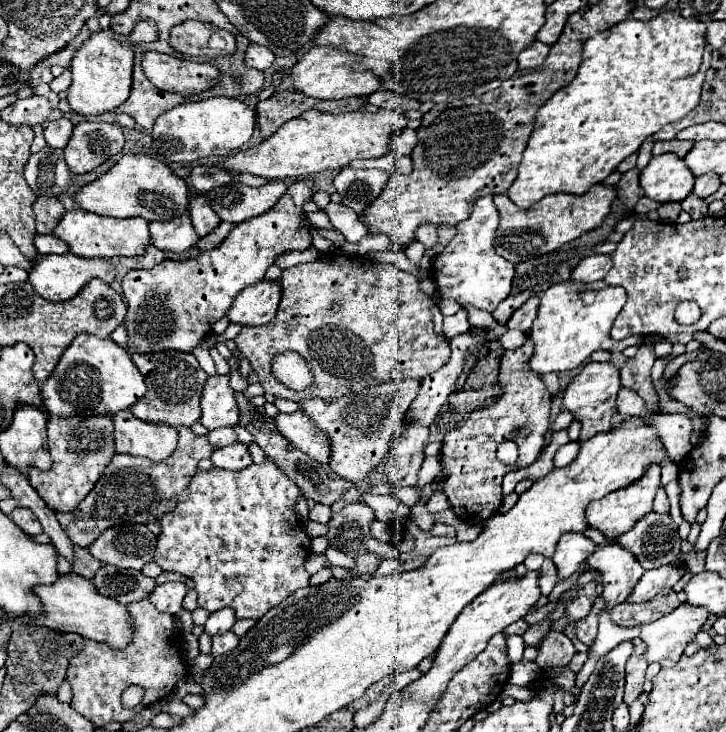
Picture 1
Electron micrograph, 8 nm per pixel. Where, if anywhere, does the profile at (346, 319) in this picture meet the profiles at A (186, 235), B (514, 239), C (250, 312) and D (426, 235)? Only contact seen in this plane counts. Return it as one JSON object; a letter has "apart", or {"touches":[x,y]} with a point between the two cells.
{"A":"apart","B":"apart","C":{"touches":[275,312]},"D":"apart"}

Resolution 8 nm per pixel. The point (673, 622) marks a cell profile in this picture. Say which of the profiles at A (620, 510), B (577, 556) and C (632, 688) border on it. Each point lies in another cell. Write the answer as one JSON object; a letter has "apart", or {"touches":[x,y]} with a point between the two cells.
{"A":"apart","B":"apart","C":{"touches":[644,651]}}

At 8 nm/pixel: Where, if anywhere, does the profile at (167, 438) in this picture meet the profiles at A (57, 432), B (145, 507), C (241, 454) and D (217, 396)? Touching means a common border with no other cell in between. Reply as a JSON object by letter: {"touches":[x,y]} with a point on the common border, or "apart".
{"A":{"touches":[113,433]},"B":{"touches":[148,457]},"C":"apart","D":"apart"}

